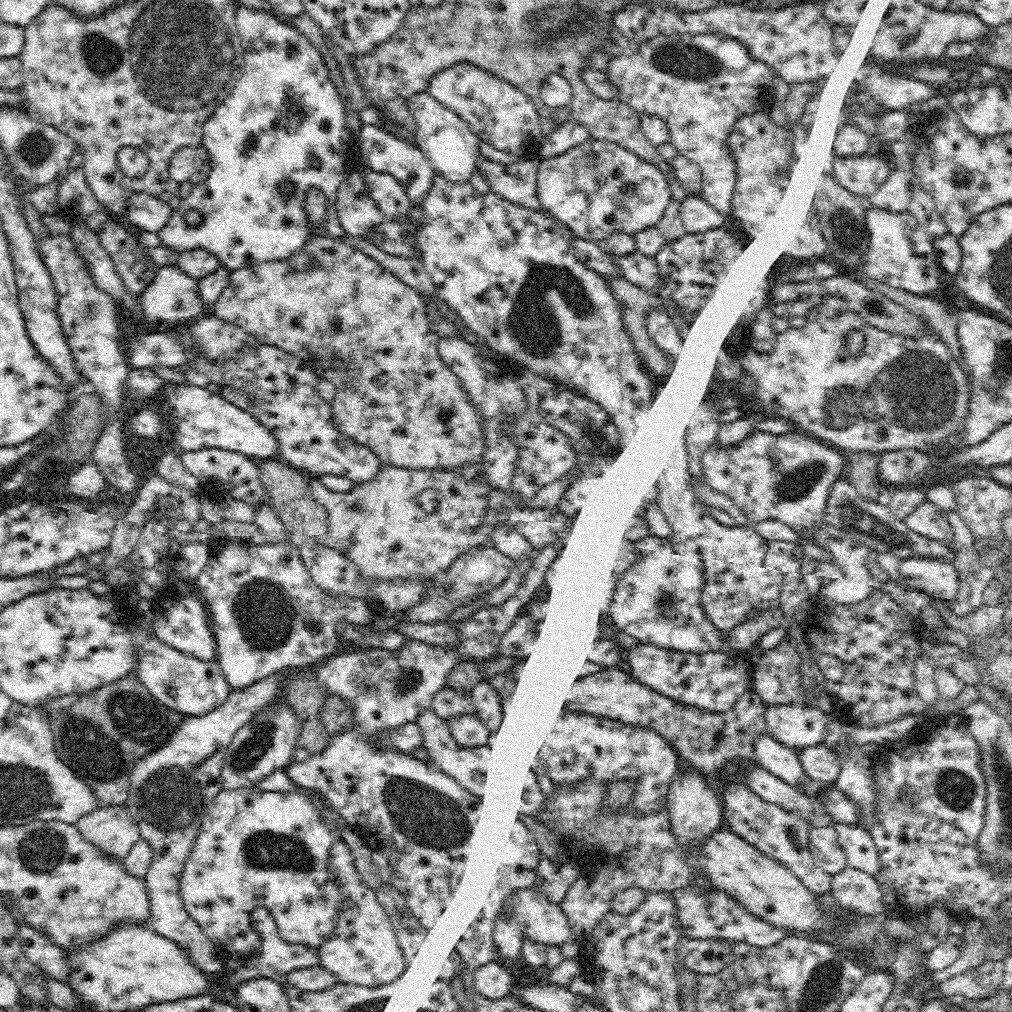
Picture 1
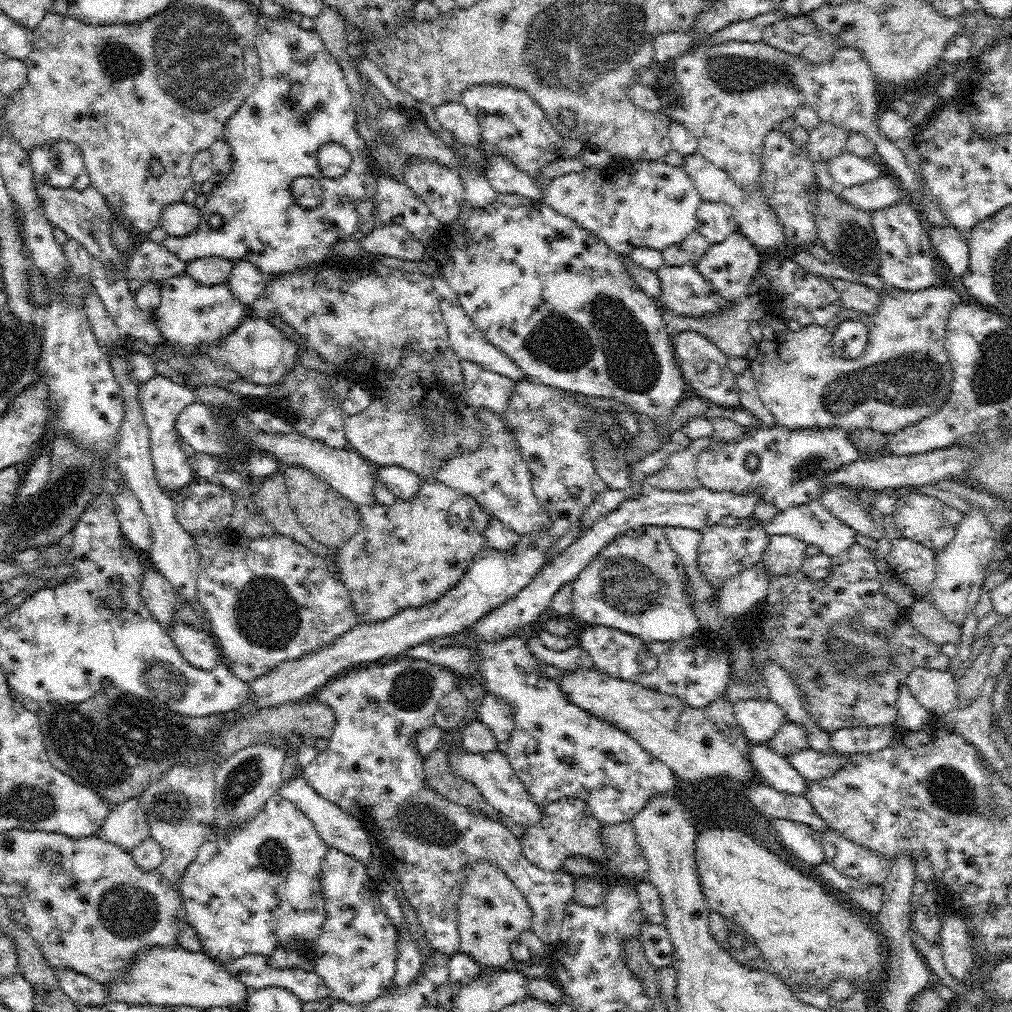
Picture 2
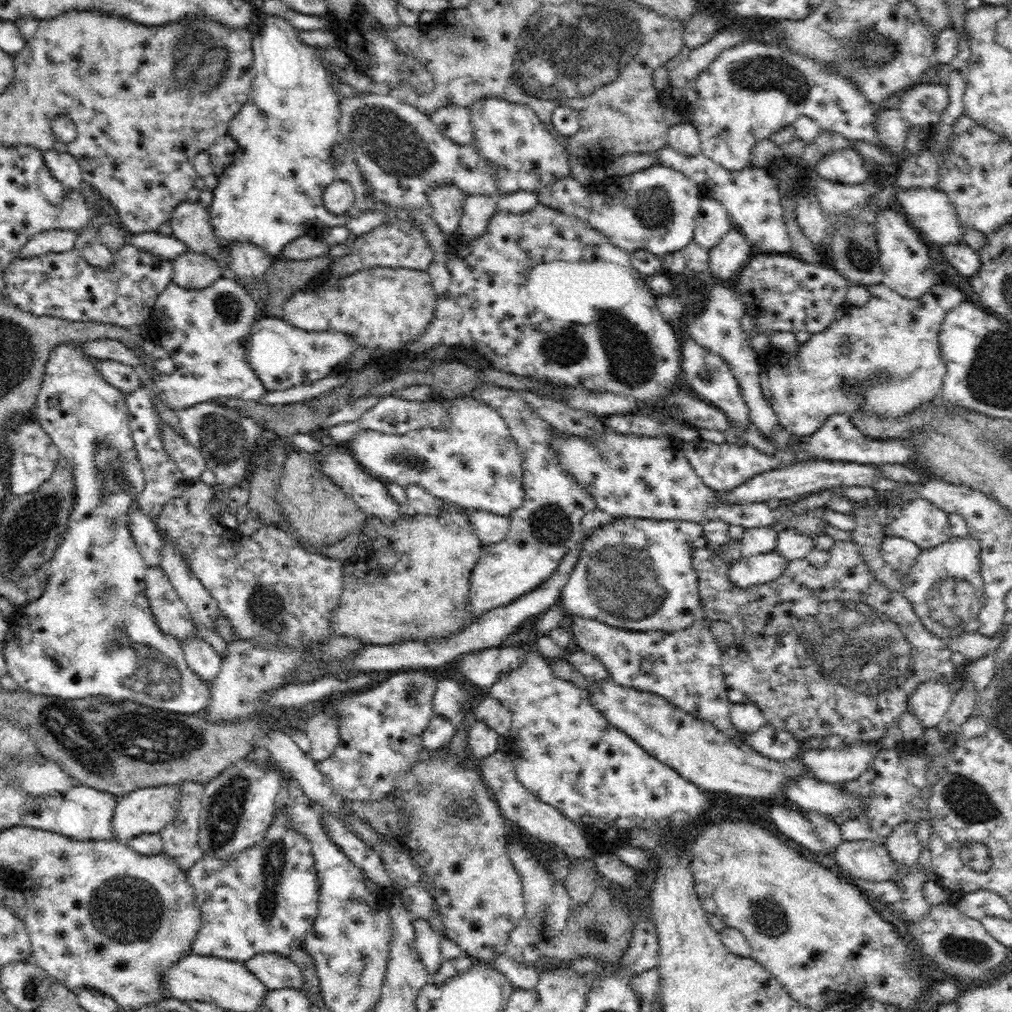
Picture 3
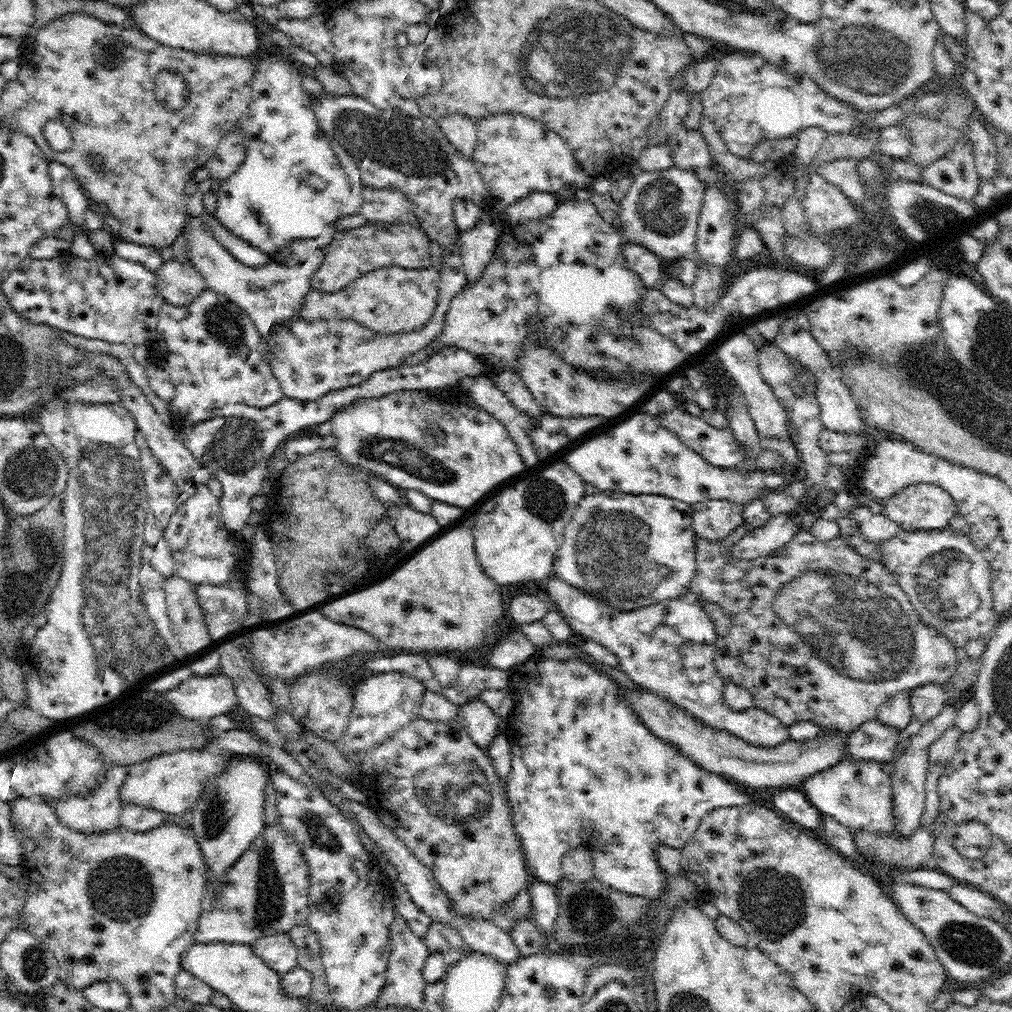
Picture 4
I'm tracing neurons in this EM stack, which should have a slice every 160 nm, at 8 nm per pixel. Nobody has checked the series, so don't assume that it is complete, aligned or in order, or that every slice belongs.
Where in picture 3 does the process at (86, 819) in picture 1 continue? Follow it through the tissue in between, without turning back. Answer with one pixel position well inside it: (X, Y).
(145, 811)

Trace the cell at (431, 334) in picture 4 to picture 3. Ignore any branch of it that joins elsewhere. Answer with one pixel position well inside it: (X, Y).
(283, 356)

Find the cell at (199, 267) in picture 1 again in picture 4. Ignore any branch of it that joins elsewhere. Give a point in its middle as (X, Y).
(179, 282)

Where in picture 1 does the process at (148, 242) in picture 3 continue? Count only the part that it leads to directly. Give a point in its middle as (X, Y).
(284, 110)

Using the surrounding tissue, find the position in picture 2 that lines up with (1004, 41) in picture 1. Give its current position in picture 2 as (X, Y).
(1010, 39)

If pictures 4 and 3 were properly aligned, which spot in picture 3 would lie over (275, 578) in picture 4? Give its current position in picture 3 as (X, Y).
(265, 574)

